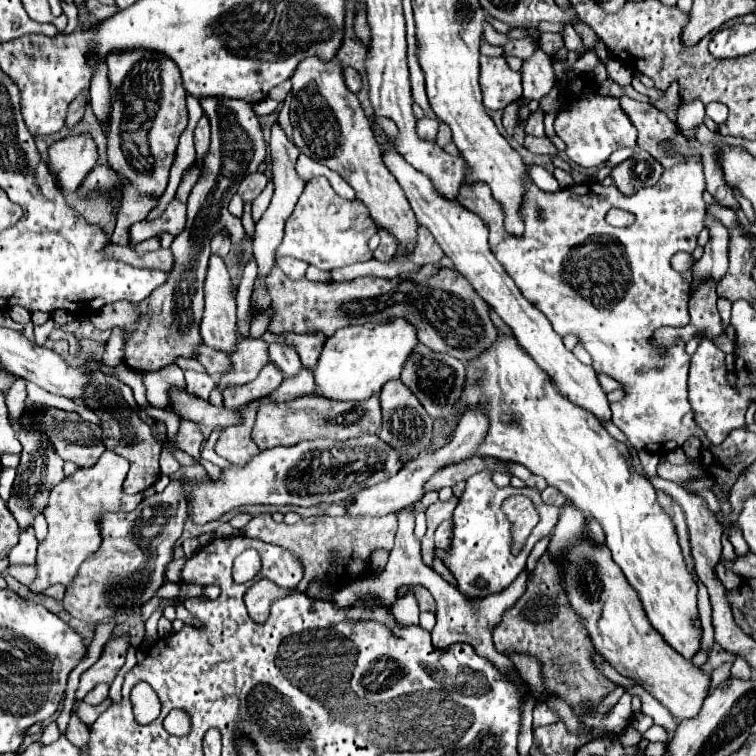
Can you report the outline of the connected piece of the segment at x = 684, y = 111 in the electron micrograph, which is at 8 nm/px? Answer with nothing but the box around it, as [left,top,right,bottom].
[677,100,705,140]

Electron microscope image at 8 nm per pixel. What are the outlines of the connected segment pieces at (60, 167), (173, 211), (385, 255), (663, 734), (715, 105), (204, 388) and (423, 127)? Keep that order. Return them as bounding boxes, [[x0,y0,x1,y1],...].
[[49,134,97,194],[101,52,189,246],[373,228,397,262],[643,726,667,742],[707,102,727,124],[185,370,215,400],[417,118,439,142]]

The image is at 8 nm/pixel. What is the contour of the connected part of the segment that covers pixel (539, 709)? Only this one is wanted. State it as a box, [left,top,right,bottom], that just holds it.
[533,702,559,727]

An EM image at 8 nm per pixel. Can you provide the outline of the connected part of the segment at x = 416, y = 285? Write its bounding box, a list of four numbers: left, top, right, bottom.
[251,264,497,362]

